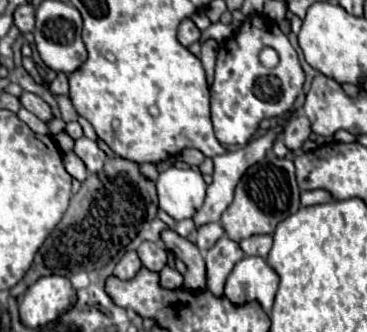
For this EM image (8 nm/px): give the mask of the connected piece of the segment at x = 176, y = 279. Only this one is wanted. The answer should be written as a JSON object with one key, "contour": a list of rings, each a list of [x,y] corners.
{"contour":[[[164,267],[164,271],[160,273],[160,285],[164,289],[180,289],[182,287],[182,275],[176,269]]]}

